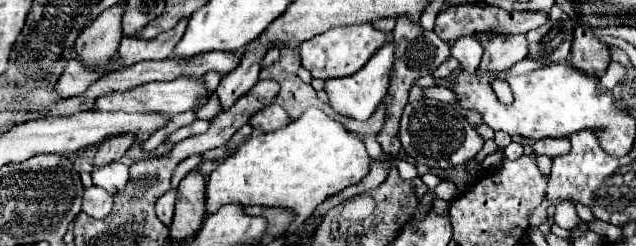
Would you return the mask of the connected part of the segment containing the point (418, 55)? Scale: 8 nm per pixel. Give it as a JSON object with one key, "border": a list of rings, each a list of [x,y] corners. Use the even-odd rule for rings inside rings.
{"border":[[[404,19],[396,21],[396,27],[392,31],[398,51],[396,51],[396,63],[392,67],[392,79],[390,79],[390,89],[388,95],[384,97],[384,105],[386,105],[386,123],[378,135],[378,143],[382,145],[384,155],[398,155],[400,151],[400,139],[398,139],[398,121],[402,115],[404,105],[408,103],[408,93],[410,87],[416,79],[424,77],[424,75],[432,75],[448,57],[450,57],[450,45],[446,41],[442,41],[436,33],[426,33],[420,29],[420,25],[414,23],[404,23]]]}

